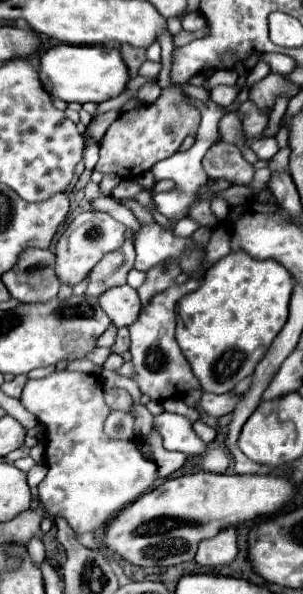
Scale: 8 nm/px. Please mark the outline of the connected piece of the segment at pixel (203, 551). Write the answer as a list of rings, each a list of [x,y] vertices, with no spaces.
[[[233,527],[219,531],[215,537],[199,543],[195,561],[199,565],[225,565],[237,555],[237,535]]]

